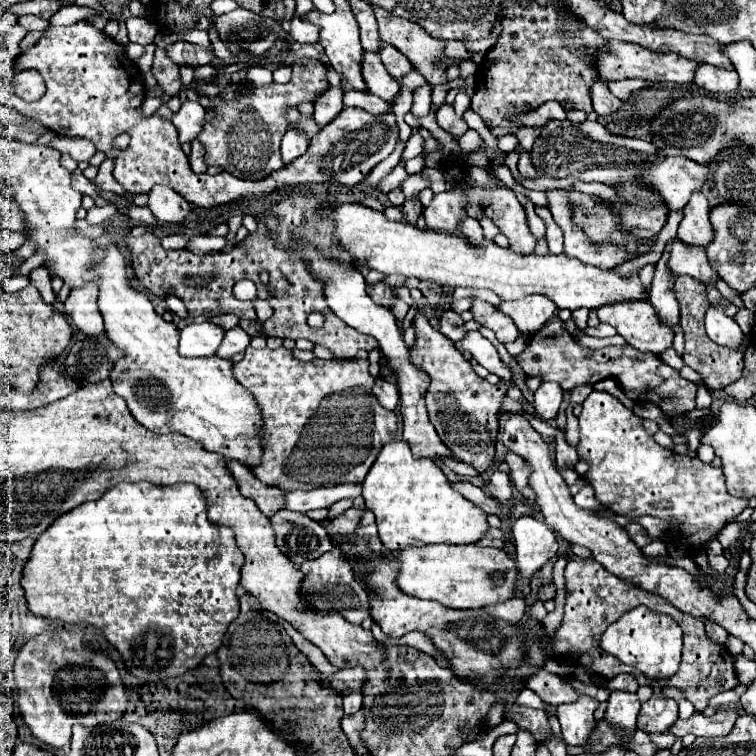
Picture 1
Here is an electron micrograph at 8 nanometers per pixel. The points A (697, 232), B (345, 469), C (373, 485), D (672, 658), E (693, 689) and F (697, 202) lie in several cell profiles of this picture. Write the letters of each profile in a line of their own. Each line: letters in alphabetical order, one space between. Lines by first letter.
A F
B
C
D
E

